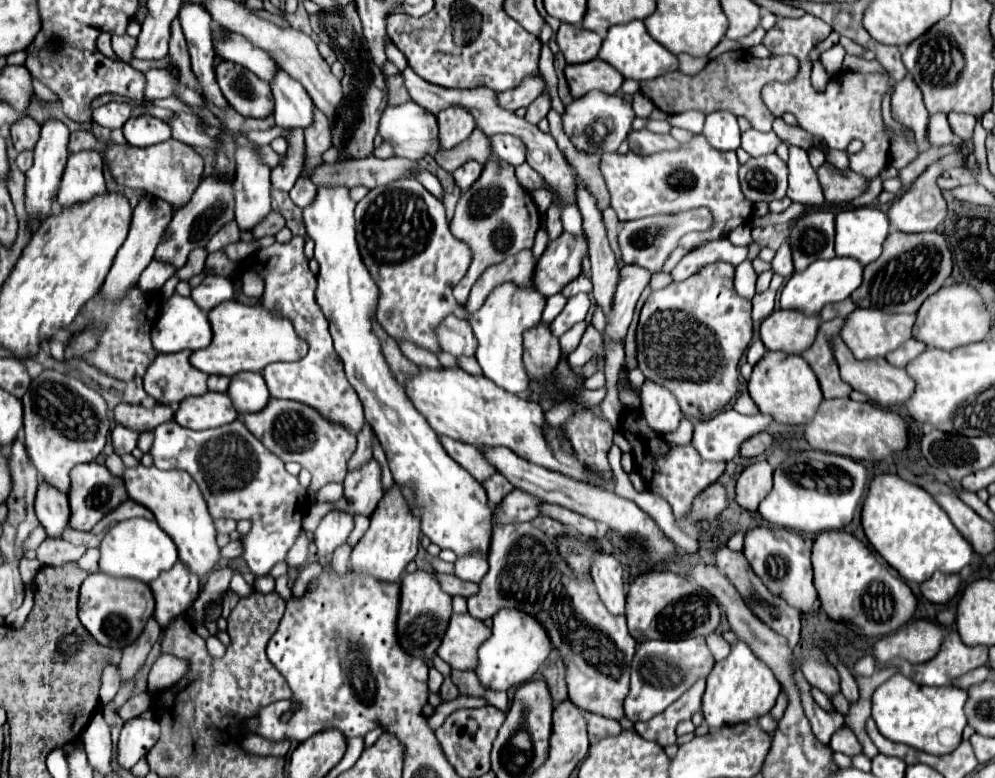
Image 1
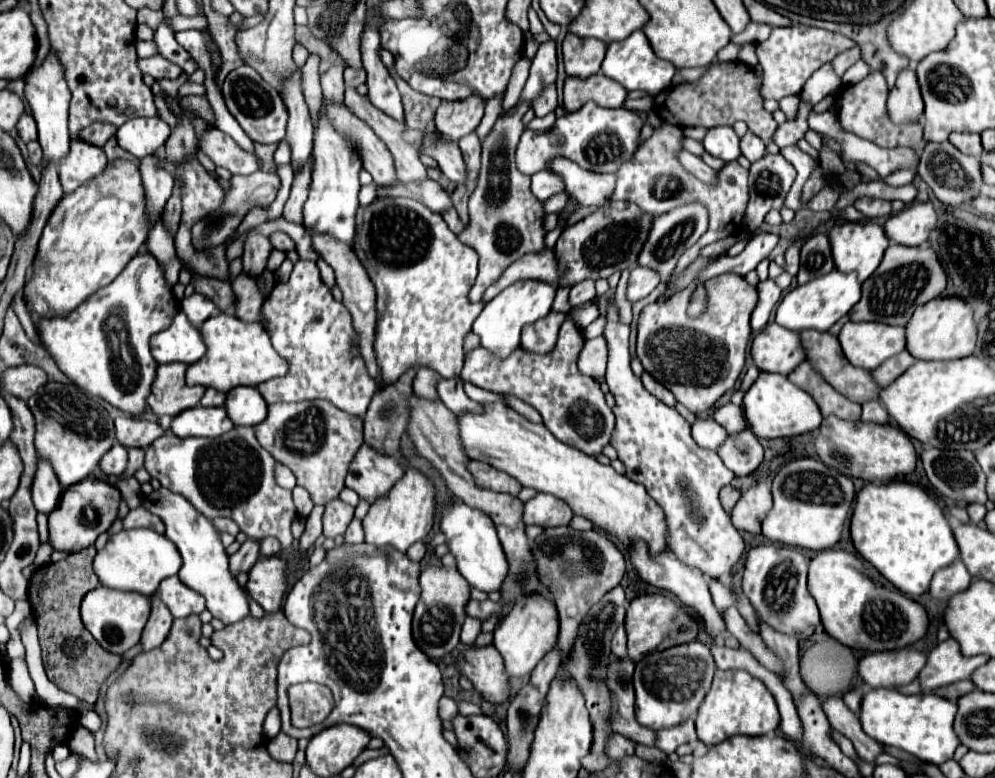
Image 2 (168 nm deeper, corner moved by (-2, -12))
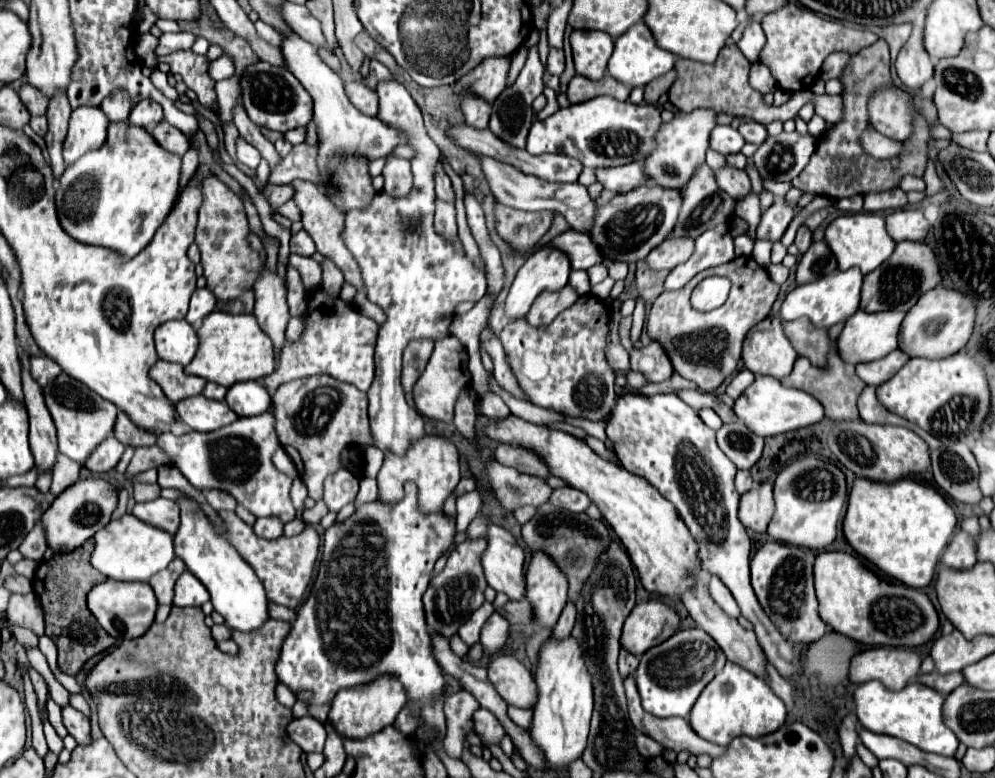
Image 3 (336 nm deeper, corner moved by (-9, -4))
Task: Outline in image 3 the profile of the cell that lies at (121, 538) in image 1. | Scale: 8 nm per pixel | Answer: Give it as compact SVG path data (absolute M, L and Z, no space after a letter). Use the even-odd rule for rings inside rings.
M125 514L119 520L111 520L103 530L95 536L95 550L91 554L91 564L101 574L113 580L125 582L147 582L157 572L165 570L169 562L175 558L173 536L161 528L147 526L147 522L135 518L133 514Z

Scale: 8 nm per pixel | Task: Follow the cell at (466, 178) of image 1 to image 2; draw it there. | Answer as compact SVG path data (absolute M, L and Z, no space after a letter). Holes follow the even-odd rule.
M468 134L466 138L462 138L458 142L464 162L468 166L468 178L470 182L474 182L478 178L478 170L480 170L480 140L476 134Z

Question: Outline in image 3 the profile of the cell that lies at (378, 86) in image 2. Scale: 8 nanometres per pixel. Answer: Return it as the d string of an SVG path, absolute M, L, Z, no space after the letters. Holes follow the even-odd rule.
M383 80L377 84L379 118L391 126L409 130L409 142L417 156L411 160L413 188L407 196L395 198L387 192L377 192L369 206L349 210L345 216L343 238L351 254L361 266L367 298L377 304L387 320L379 328L375 348L375 380L367 392L369 398L369 426L371 446L383 454L405 456L417 438L425 436L423 416L409 408L401 390L401 362L403 350L411 340L431 338L441 340L449 336L455 318L455 308L461 302L479 302L485 296L485 272L475 262L459 252L449 240L435 232L435 190L433 164L439 158L437 146L423 128L421 110L411 94L397 80Z

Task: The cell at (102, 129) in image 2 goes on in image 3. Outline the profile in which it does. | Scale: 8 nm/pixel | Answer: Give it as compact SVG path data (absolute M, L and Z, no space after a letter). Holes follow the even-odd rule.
M117 90L117 94L111 94L101 102L101 110L109 118L109 122L125 122L131 112L131 102L129 98L125 98L125 94L121 94L121 90Z

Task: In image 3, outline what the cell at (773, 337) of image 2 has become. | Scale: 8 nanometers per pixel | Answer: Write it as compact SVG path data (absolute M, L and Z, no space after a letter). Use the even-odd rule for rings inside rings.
M765 318L753 326L743 342L745 368L755 374L785 378L797 360L797 350L783 332L779 318Z

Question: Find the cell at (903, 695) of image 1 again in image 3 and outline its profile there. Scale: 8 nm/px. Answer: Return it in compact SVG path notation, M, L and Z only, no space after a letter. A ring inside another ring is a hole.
M873 680L873 682L861 684L855 690L855 714L863 728L873 730L877 734L901 738L925 752L933 752L941 756L955 756L959 740L945 726L943 704L945 704L945 696L941 696L937 690L931 690L929 686L919 684L919 682L911 682L903 690L893 692L893 690L885 690L881 682Z

